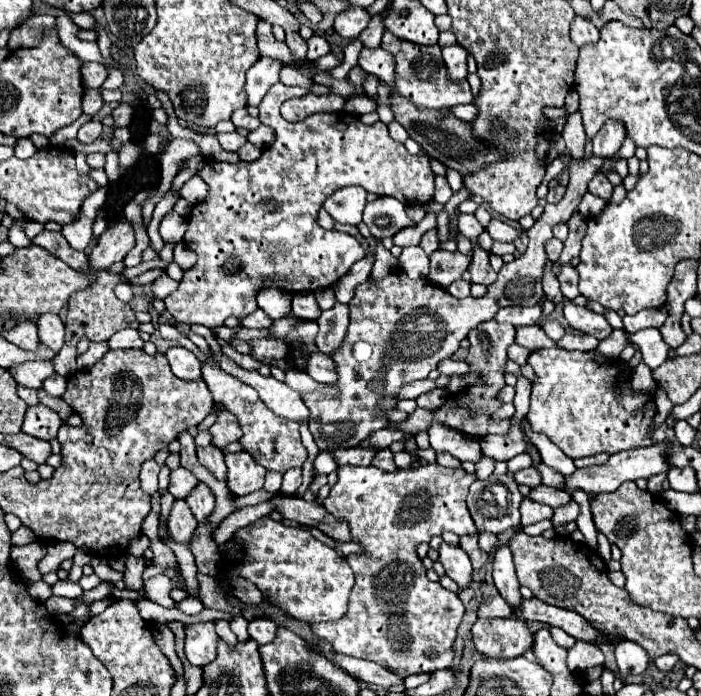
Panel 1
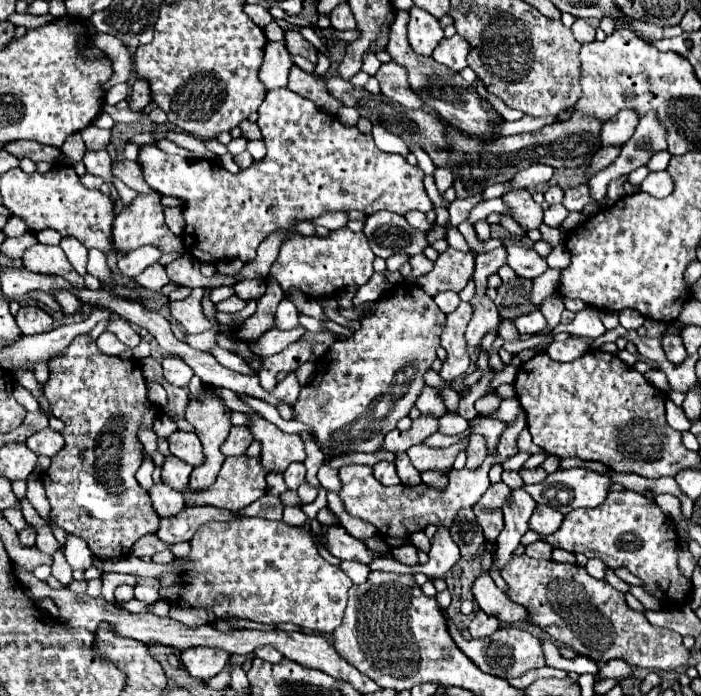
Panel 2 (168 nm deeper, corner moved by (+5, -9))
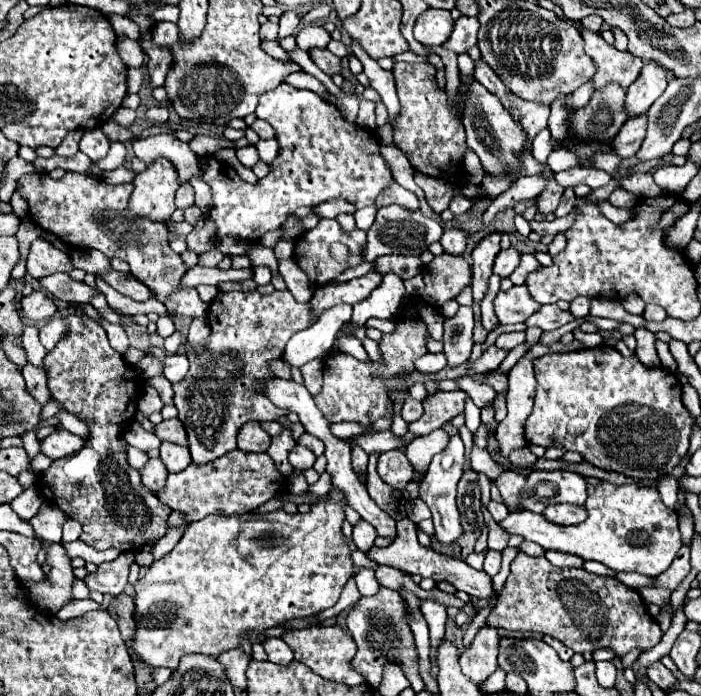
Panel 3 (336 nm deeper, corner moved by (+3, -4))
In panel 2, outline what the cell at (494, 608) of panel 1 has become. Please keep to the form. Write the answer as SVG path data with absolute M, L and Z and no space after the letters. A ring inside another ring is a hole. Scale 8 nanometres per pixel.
M478 610L476 616L474 616L474 620L470 622L468 630L470 630L472 638L484 638L484 636L490 636L498 626L500 624L498 624L498 620L494 616L486 614L484 610Z

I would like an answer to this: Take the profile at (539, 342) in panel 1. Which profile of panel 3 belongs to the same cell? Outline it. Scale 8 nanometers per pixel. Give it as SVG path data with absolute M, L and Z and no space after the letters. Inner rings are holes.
M524 285L512 287L510 291L500 291L494 299L494 311L500 323L522 323L526 321L540 305L530 299Z

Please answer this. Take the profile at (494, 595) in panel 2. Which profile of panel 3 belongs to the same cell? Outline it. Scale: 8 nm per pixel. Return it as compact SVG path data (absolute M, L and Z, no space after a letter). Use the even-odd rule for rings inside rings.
M408 517L402 519L402 521L398 521L398 535L396 535L394 543L388 545L388 547L384 547L384 549L372 547L368 551L368 557L374 559L380 565L392 565L392 567L402 569L402 571L406 571L410 575L418 573L422 577L430 577L436 583L438 581L450 581L452 585L456 585L458 591L464 591L470 597L478 597L478 599L490 599L492 597L492 579L484 571L476 571L470 565L466 565L464 561L458 561L458 559L446 557L442 553L436 553L430 547L422 547L418 543L418 539L416 539L416 525Z

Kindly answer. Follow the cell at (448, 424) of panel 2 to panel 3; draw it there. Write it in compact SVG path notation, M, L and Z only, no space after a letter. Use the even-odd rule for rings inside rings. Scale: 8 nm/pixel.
M454 435L454 437L450 437L450 443L446 445L446 449L442 453L434 455L434 459L428 467L428 473L424 475L424 479L420 483L420 497L430 507L436 537L444 545L454 543L462 535L460 513L458 513L458 507L456 507L456 485L462 477L462 467L464 467L464 443L462 443L460 435Z

